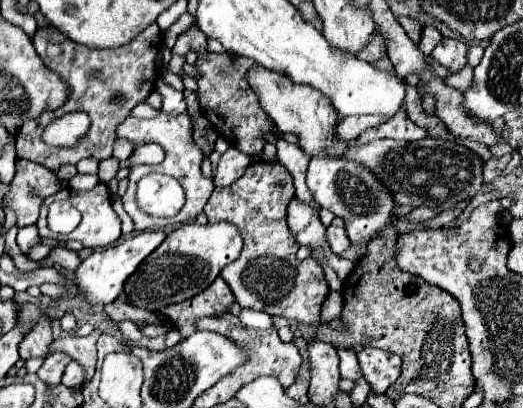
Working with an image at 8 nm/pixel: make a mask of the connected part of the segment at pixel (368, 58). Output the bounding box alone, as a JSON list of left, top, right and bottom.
[359,32,387,62]

